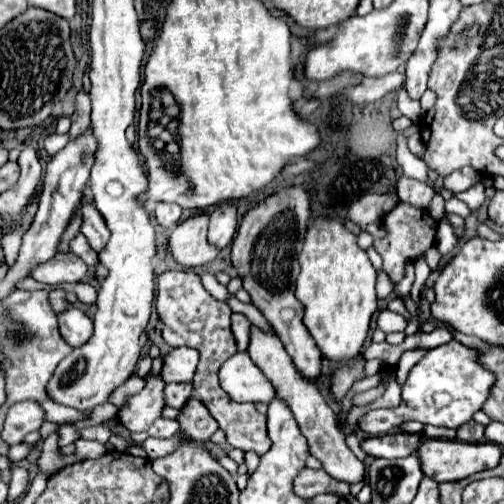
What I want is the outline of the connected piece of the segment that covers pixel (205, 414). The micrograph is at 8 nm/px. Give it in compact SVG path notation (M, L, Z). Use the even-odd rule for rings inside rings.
M190 399L184 405L178 423L180 423L180 431L188 435L192 441L208 441L212 433L218 429L216 419L198 399Z

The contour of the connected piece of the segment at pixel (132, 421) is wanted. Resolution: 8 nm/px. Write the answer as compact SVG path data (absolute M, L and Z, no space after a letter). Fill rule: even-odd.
M150 371L144 375L144 381L144 389L136 395L130 395L118 409L118 421L132 433L148 431L154 419L162 417L162 411L166 407L164 381L160 379L160 373Z

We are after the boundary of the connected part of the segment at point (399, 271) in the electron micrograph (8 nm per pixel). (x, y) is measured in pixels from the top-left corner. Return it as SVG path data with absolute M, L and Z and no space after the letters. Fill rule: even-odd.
M398 201L396 207L384 215L384 225L388 235L382 239L376 239L372 247L376 249L376 253L380 253L384 261L384 271L392 279L392 283L400 283L406 275L406 265L416 263L420 257L428 253L428 249L436 245L438 223L428 215L426 209L418 209L414 205Z

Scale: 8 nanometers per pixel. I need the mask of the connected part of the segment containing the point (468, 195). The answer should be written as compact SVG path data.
M478 181L474 187L470 187L468 191L458 193L456 197L458 197L460 201L464 201L464 203L470 207L470 211L476 211L476 209L480 209L480 205L486 201L486 187L484 187L482 181Z

